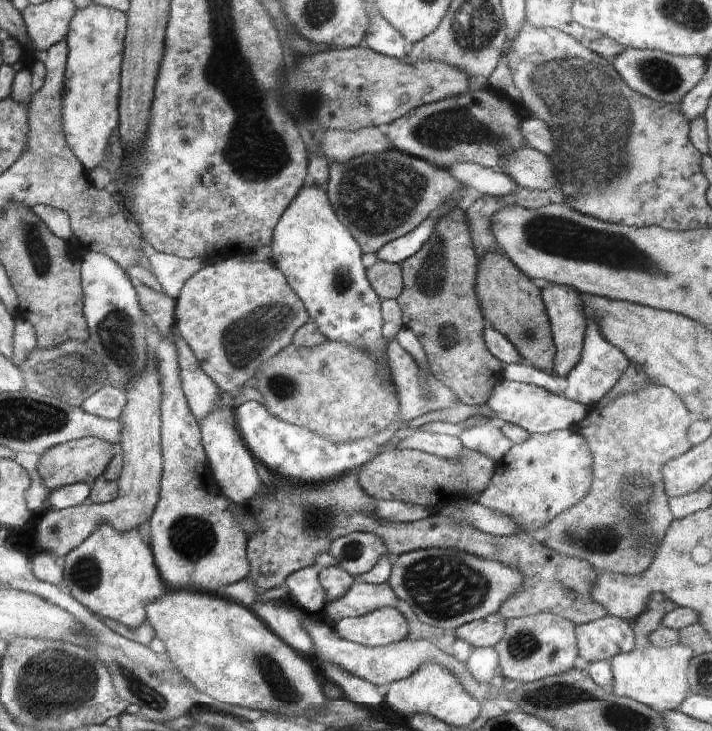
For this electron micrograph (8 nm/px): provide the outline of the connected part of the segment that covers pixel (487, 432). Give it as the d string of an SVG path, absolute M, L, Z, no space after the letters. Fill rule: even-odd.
M492 421L468 426L457 437L468 450L482 452L484 456L494 460L494 462L502 460L513 445L513 442L510 442L502 434L502 431L492 424Z

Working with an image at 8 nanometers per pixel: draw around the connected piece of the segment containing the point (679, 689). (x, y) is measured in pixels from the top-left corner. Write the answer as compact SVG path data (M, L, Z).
M682 644L660 648L654 645L644 650L634 649L629 653L620 653L609 659L613 674L613 693L619 697L628 697L645 704L655 711L679 711L680 704L689 695L686 673L693 652Z

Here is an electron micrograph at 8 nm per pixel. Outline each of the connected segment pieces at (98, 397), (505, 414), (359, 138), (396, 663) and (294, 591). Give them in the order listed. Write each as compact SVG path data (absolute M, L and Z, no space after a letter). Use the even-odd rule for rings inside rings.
M108 384L86 398L80 407L87 413L116 420L126 406L126 398L125 393L119 388Z
M502 378L491 390L487 402L495 416L524 428L530 434L544 434L554 430L573 428L574 424L582 422L590 410L590 406L574 402L566 397L556 396L544 387L536 384L518 382Z
M366 126L358 130L327 130L320 150L327 159L344 164L362 154L376 154L392 147L383 126Z
M307 617L306 630L312 639L314 645L314 657L319 659L324 664L334 664L342 670L348 670L350 674L358 676L372 684L379 686L386 682L396 682L397 680L408 678L411 674L418 672L422 665L438 664L444 670L448 670L458 678L458 682L462 684L462 688L470 694L478 702L488 699L488 686L486 682L478 682L474 680L472 672L469 672L468 666L460 660L456 660L453 655L447 655L442 650L438 649L430 638L425 638L425 635L411 635L400 642L394 642L386 646L367 647L358 642L350 642L342 638L336 632L331 630L326 623L311 620Z
M312 566L301 568L286 578L290 599L306 615L323 610L327 604L326 592L318 582L319 568Z

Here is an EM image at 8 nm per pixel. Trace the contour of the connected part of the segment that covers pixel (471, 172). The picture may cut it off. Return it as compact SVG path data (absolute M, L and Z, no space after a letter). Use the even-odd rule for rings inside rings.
M454 162L446 170L460 184L478 191L481 195L506 196L510 192L516 192L516 188L520 188L514 182L514 178L510 178L501 169L485 167L478 163Z

